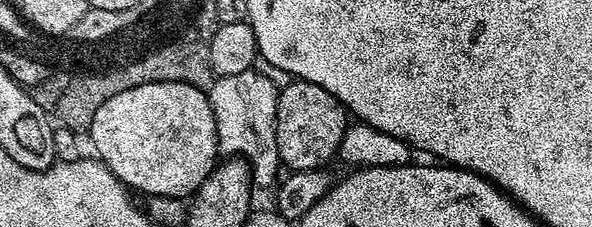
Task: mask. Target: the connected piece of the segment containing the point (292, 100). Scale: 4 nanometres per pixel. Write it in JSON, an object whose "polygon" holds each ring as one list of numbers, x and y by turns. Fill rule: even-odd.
{"polygon":[[289,80,289,85,279,90,276,108,276,138,280,160,292,171,307,171,324,167,331,157,340,152,340,144,350,124,349,114,340,100,330,91,309,81]]}

